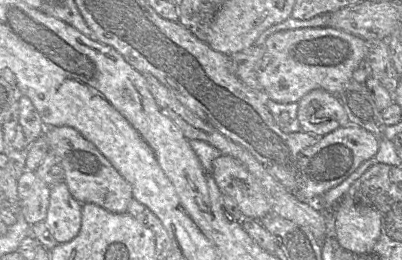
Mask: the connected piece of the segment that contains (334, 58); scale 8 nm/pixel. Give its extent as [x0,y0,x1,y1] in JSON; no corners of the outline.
[258,27,366,103]

